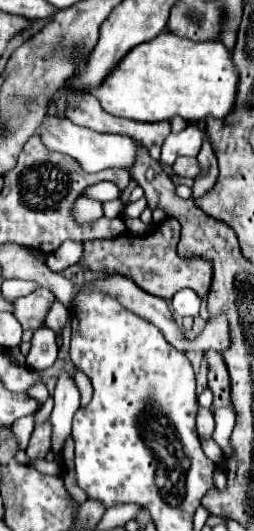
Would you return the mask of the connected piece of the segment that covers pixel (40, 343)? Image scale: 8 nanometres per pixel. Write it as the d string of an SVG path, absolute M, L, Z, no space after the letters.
M41 327L31 337L31 351L27 355L27 367L41 371L55 363L57 359L57 343L55 343L55 331Z

